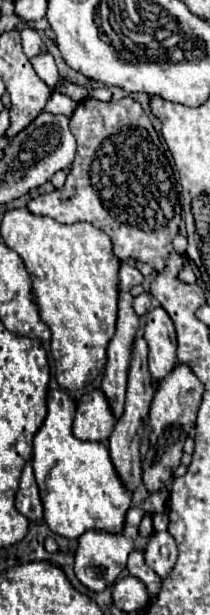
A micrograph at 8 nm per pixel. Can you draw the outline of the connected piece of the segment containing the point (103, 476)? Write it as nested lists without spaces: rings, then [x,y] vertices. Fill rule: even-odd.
[[[61,389],[47,394],[47,417],[33,439],[33,469],[45,507],[49,529],[65,539],[79,539],[85,531],[99,529],[119,535],[131,507],[131,491],[115,471],[109,449],[103,443],[79,441],[73,431],[75,401]]]

